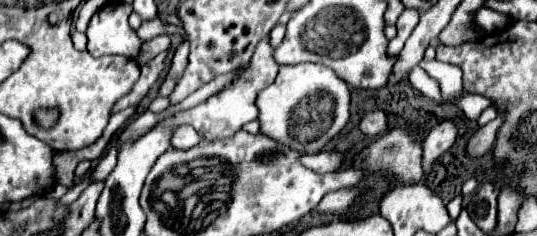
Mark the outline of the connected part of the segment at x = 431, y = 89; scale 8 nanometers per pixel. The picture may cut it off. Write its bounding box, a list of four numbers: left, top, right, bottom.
[406,66,444,102]

